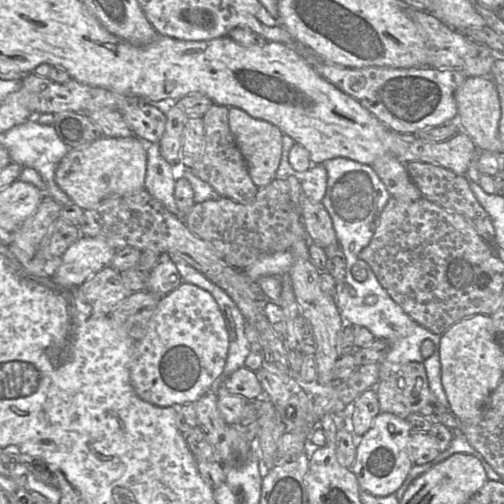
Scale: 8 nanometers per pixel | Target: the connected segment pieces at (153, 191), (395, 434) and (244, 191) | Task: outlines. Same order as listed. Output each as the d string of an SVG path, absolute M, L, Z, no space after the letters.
M159 143L147 144L147 164L144 189L151 196L159 200L172 214L182 218L174 200L175 179L172 165L169 164L160 152Z
M380 412L370 429L361 436L351 470L360 490L377 497L395 493L405 481L413 466L409 454L411 430L408 422L395 414Z
M214 103L203 115L204 149L201 158L191 169L197 177L217 191L220 197L250 203L255 198L258 187L253 183L247 163L230 131L228 110L229 107Z

